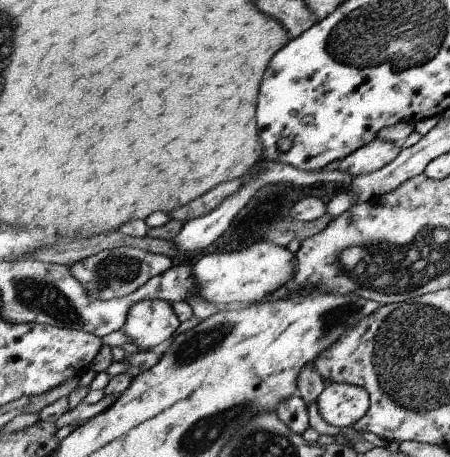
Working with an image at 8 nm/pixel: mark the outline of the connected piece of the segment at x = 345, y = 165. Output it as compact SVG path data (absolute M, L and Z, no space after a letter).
M375 138L369 144L357 148L339 162L337 170L347 176L357 177L380 170L399 154L399 145Z

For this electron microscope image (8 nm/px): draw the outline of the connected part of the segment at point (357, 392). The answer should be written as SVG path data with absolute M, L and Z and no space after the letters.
M329 383L315 398L315 408L324 422L335 428L352 426L367 412L369 396L357 385Z

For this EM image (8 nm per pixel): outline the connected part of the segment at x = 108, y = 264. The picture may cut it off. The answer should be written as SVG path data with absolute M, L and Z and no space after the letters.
M115 248L103 250L95 256L76 261L68 267L69 273L93 299L107 301L111 298L122 298L137 290L149 278L162 274L171 266L171 259L161 254L139 250L138 248Z

